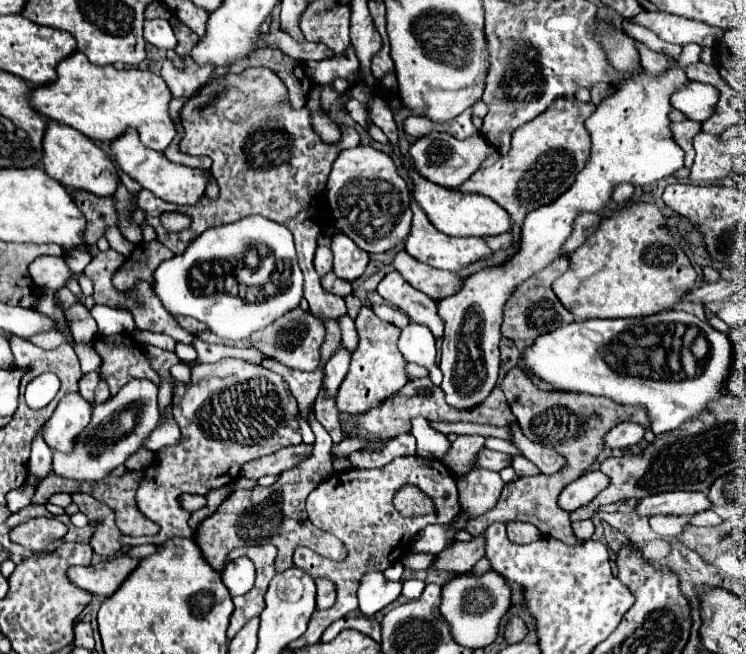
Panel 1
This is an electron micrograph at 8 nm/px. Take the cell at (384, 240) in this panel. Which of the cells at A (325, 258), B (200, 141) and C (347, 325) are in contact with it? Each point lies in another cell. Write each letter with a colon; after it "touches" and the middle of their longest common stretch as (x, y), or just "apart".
A: apart
B: touches (336, 158)
C: apart

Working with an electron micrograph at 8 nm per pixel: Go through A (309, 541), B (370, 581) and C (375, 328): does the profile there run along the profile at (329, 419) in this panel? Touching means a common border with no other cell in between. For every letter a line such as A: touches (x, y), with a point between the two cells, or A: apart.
A: touches (322, 425)
B: apart
C: touches (336, 406)

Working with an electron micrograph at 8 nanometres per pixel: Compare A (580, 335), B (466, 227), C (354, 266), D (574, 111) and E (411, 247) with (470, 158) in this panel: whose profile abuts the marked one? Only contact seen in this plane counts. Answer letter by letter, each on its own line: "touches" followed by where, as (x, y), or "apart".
A: apart
B: touches (431, 180)
C: apart
D: touches (468, 178)
E: apart

